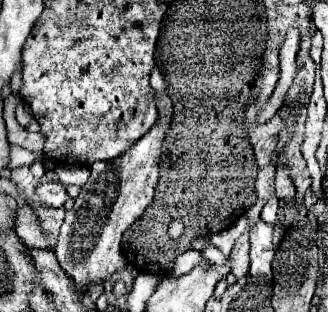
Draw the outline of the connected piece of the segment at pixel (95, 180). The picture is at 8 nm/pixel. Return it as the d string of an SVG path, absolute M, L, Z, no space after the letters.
M166 92L156 94L156 108L158 122L142 138L138 138L118 158L108 162L94 162L90 166L92 174L88 182L76 196L72 210L66 212L54 252L62 270L76 282L78 288L86 288L98 280L104 282L116 270L126 268L126 260L120 250L122 234L152 204L154 188L158 182L160 148L172 120L172 100Z

